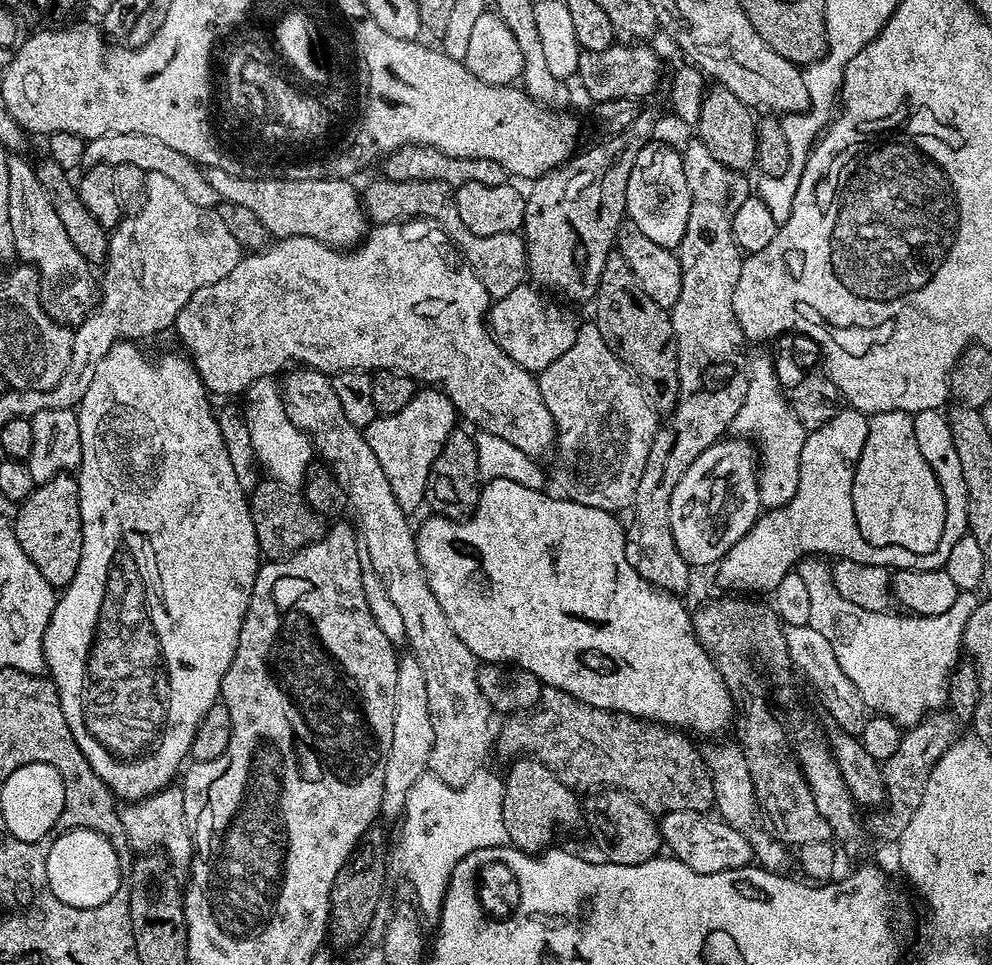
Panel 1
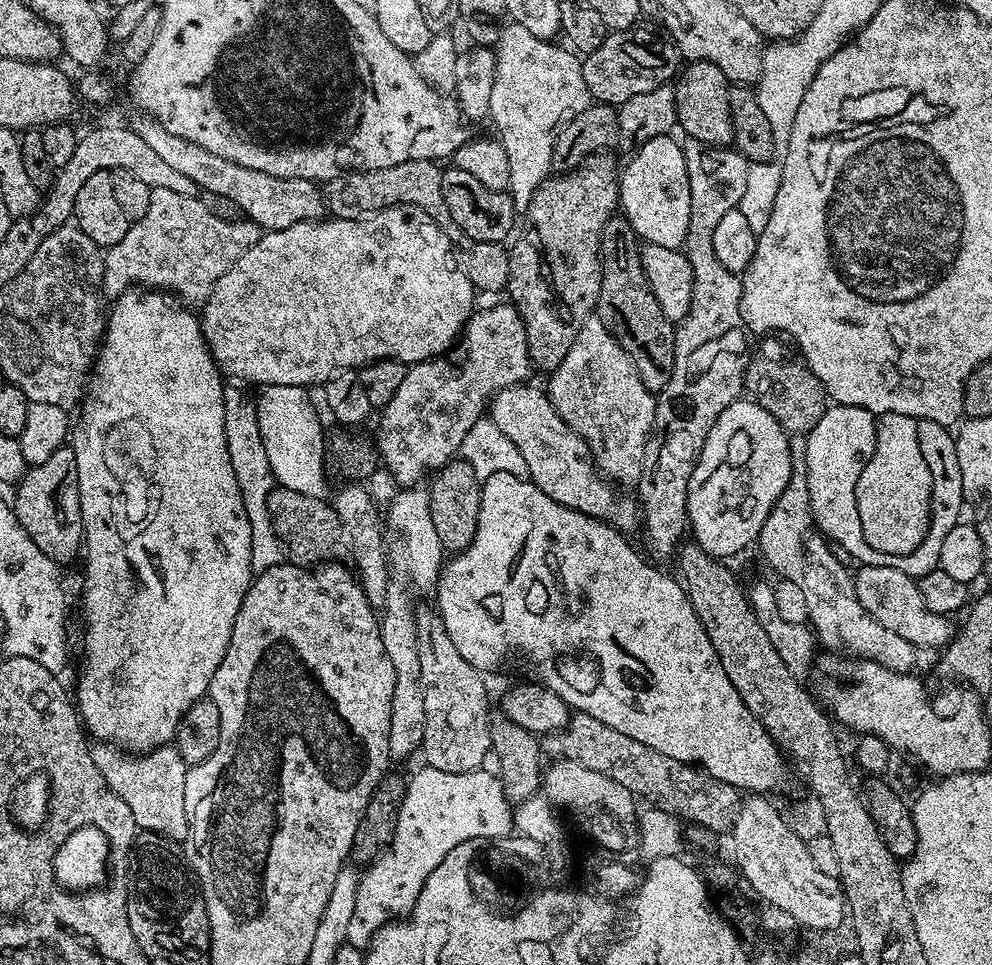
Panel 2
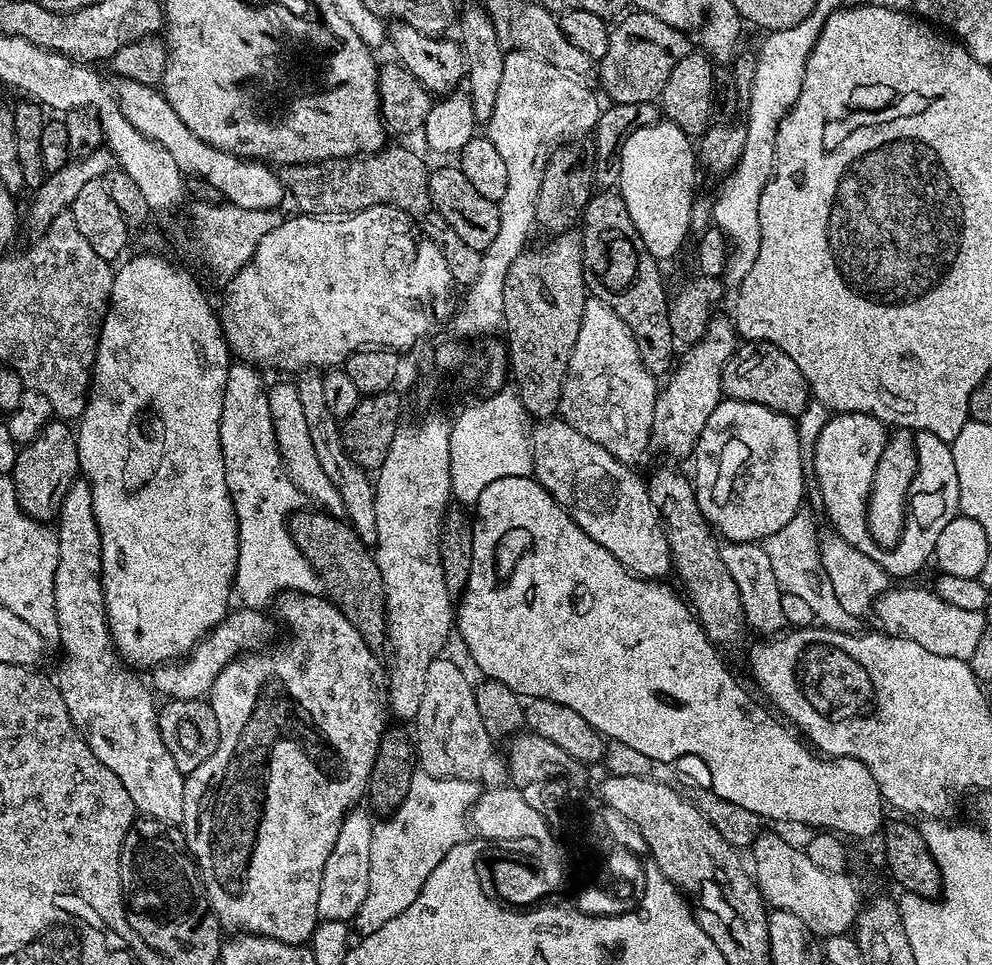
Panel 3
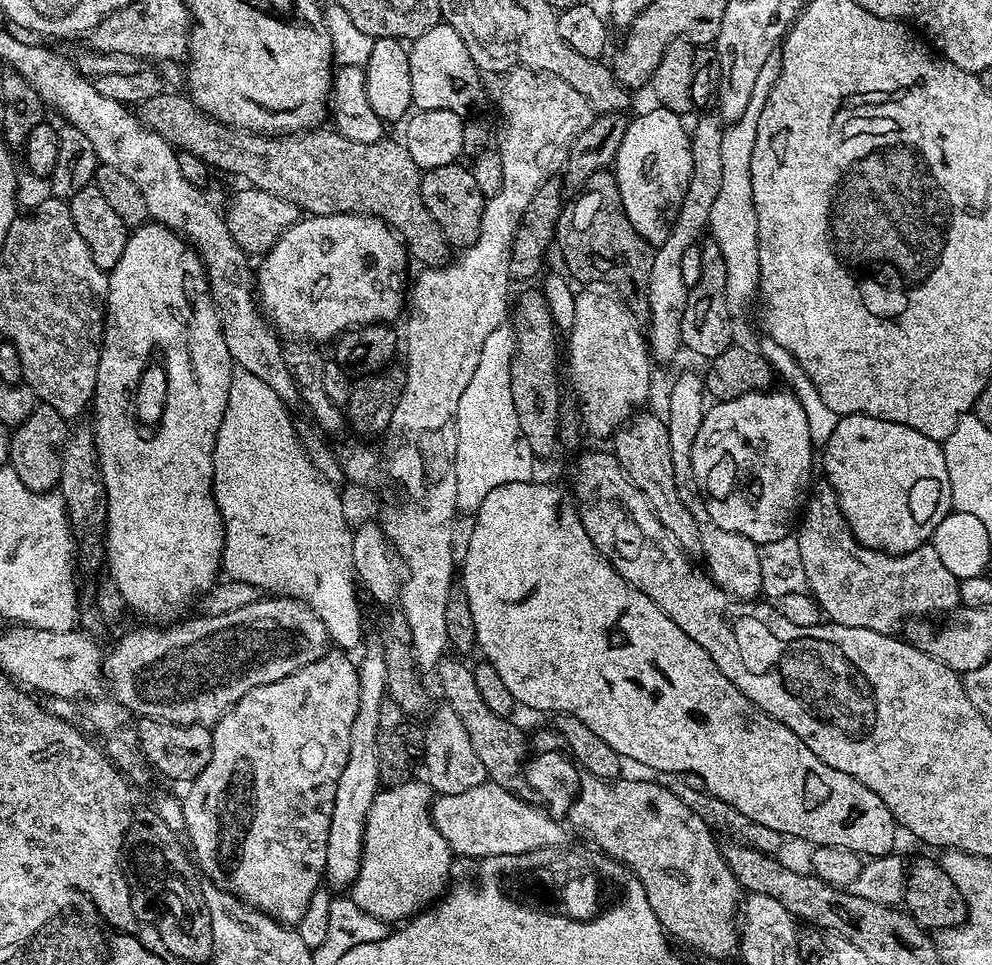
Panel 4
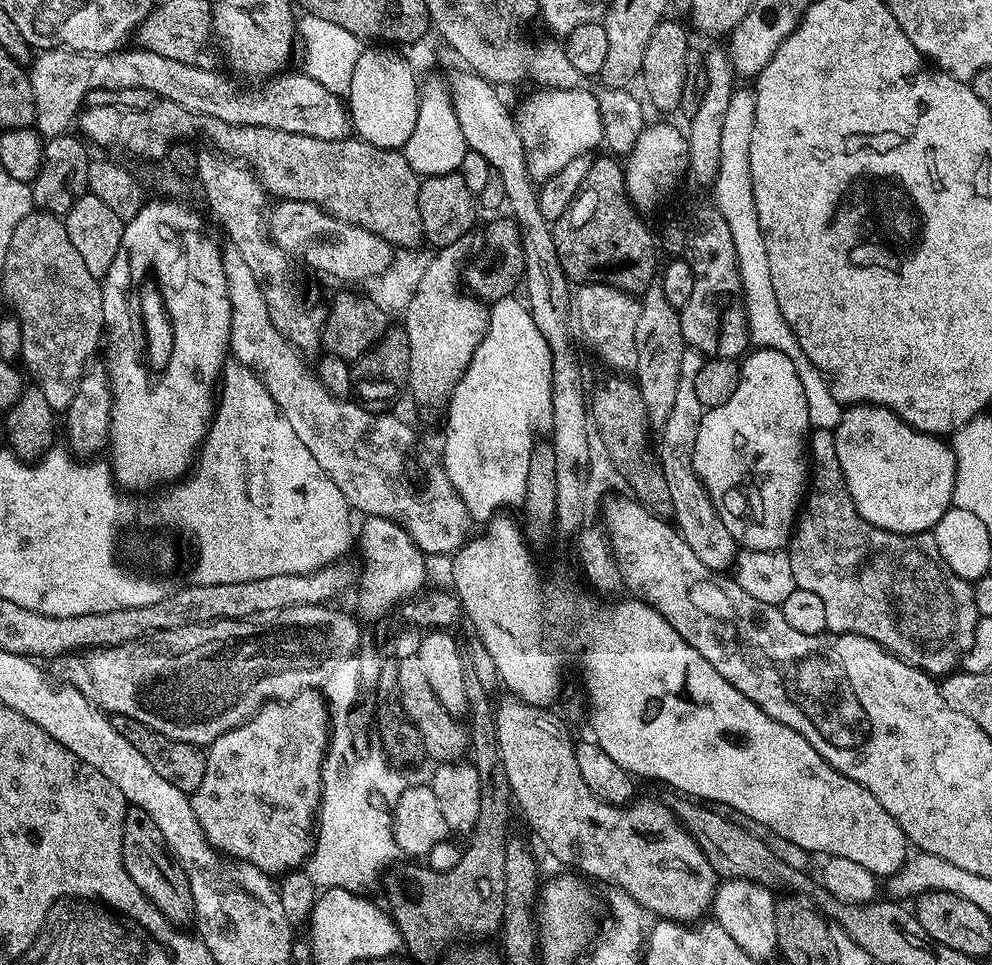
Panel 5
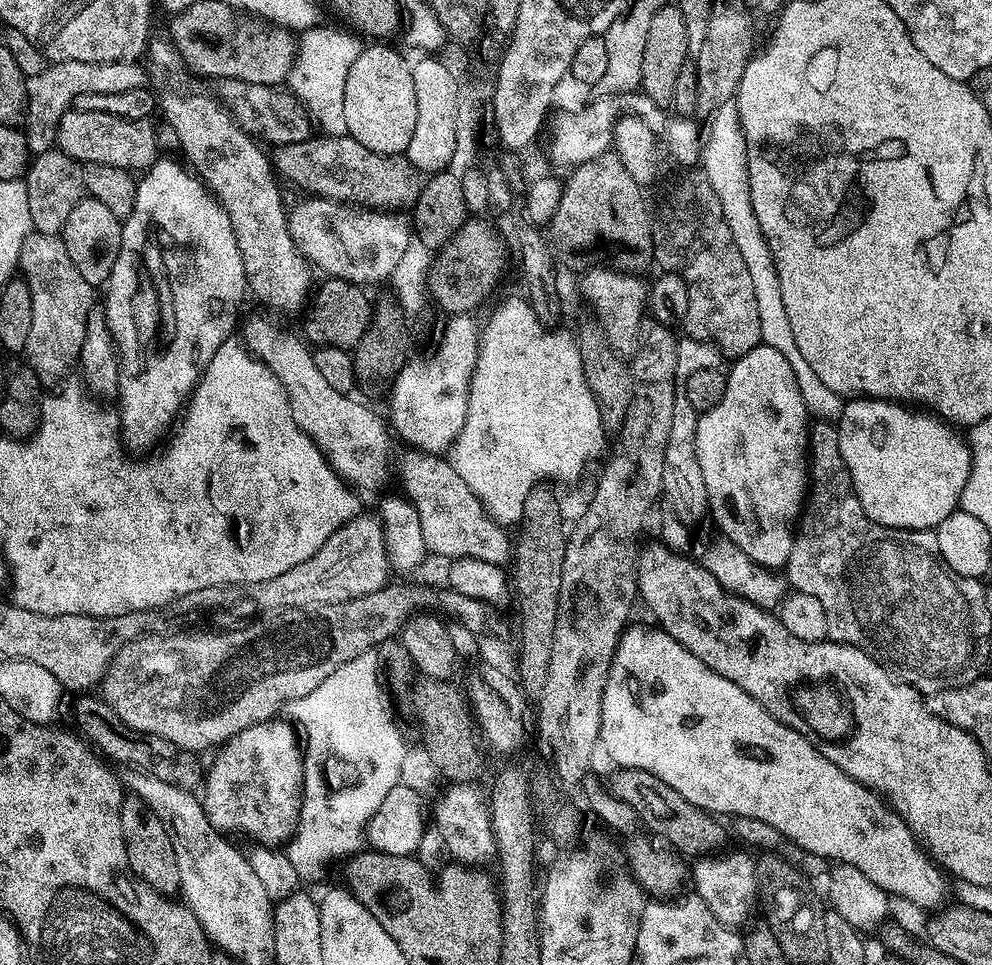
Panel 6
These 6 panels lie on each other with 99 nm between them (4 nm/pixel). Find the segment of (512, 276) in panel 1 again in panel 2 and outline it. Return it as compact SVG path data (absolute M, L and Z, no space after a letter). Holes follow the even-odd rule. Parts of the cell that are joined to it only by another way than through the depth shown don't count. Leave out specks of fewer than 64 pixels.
M411 160L398 166L386 166L386 170L369 172L347 172L323 185L322 195L327 211L338 220L359 220L365 214L392 208L395 204L418 206L434 218L437 226L444 231L446 238L458 249L460 268L470 278L473 289L480 292L501 292L508 287L509 249L503 243L478 242L472 240L450 218L446 201L442 199L442 168L434 160Z

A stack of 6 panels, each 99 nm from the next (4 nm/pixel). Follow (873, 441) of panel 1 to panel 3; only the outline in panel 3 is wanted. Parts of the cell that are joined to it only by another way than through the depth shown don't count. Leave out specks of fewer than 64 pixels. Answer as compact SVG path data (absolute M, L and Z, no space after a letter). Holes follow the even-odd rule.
M895 429L879 456L871 480L871 494L868 496L868 532L882 548L893 548L902 538L907 523L907 497L916 480L916 472L915 435L909 429Z

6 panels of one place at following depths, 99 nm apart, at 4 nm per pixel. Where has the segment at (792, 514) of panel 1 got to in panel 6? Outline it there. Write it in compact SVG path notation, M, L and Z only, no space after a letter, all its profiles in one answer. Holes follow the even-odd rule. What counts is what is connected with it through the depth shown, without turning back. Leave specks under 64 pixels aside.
M852 398L845 403L836 429L858 502L862 502L864 513L882 528L934 530L951 512L957 511L966 478L970 476L972 452L953 425L891 400Z

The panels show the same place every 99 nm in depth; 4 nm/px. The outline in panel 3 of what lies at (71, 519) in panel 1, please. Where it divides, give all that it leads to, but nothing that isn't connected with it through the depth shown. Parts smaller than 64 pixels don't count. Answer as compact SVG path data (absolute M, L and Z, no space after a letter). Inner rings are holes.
M53 418L29 444L17 451L10 473L21 510L41 522L52 522L59 517L66 492L81 475L76 432L68 428L71 427L65 421Z

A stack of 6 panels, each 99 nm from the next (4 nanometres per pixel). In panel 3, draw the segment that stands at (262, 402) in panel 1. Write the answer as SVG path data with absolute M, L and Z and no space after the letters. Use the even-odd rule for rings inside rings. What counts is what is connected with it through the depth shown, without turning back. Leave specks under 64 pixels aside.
M295 383L271 385L268 388L268 401L270 402L270 422L274 422L274 438L278 442L284 468L288 471L294 486L311 503L312 500L316 503L313 505L319 506L329 516L343 517L342 497L338 494L338 490L334 490L330 478L326 478L326 470L322 470L318 462L314 442L310 442L310 433L306 427L306 418L302 411L302 402L298 399Z

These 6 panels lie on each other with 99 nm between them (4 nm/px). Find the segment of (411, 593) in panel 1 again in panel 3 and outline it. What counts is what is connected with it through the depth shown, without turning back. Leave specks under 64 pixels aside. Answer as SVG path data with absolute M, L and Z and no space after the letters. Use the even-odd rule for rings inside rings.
M444 659L430 662L430 670L426 670L426 690L414 721L418 768L434 778L479 781L488 768L494 740L488 736L478 714L473 681L464 677L463 670L454 661Z

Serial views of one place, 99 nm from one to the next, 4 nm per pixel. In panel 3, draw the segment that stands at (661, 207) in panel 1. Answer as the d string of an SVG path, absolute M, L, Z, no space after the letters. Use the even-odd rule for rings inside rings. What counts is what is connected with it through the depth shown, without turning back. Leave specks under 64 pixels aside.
M668 119L634 130L618 153L620 178L618 191L626 202L626 210L630 210L630 222L634 222L634 230L638 230L638 238L646 246L646 250L658 262L665 262L680 252L684 239L690 236L690 210L693 200L697 199L696 172L698 173L698 152L694 147L693 137L687 136L676 124Z

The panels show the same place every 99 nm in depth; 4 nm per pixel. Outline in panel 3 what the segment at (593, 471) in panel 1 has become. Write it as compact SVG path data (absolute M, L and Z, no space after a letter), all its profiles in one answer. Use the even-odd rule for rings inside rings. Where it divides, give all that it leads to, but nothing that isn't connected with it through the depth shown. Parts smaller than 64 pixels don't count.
M588 298L585 302L585 308L582 310L582 322L579 327L578 338L574 342L573 352L570 354L568 373L566 373L565 380L562 382L559 415L567 424L574 426L574 430L578 430L578 434L586 434L586 438L590 438L590 442L598 442L598 446L602 446L610 454L614 454L618 462L636 466L636 463L643 458L644 451L650 448L652 423L654 422L654 402L657 395L657 377L653 376L650 370L646 370L646 366L642 366L642 358L638 358L638 346L634 342L634 334L630 334L630 326L626 326L626 322L622 322L622 318L618 318L618 314L614 314L614 310L610 310L610 306L606 306L606 302Z

